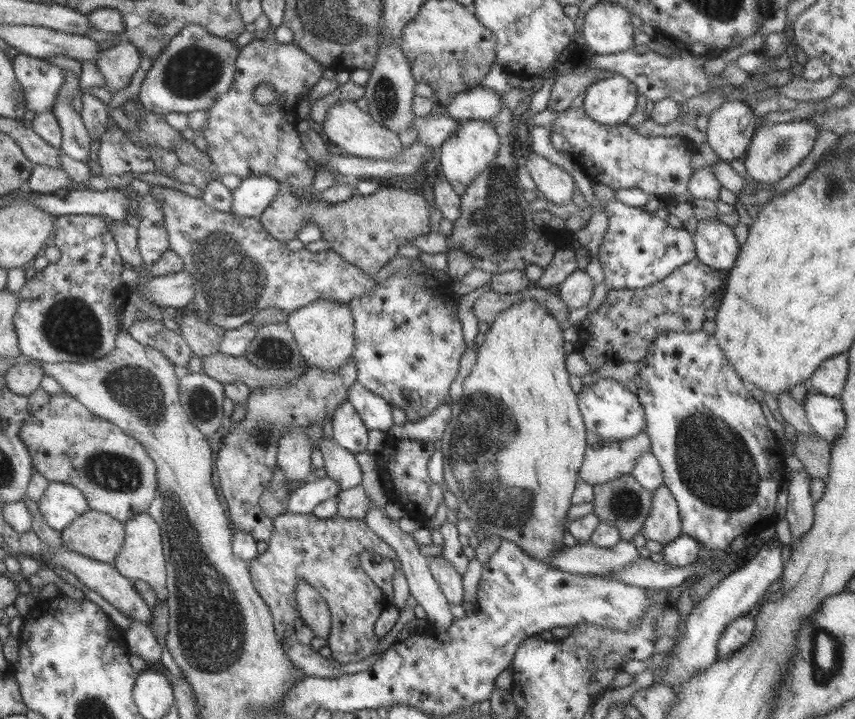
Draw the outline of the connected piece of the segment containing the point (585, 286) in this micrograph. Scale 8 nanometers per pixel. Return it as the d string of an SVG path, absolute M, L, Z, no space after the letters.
M576 268L557 287L561 302L565 303L567 310L573 310L589 304L594 284L585 271Z

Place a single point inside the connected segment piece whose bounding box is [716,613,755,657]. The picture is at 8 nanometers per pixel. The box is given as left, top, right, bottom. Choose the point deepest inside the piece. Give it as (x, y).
(735, 634)

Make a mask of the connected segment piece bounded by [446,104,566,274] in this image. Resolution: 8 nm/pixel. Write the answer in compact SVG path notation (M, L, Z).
M503 104L498 116L492 121L500 136L500 147L493 162L468 184L460 196L460 213L452 222L451 233L446 237L447 250L458 246L472 260L474 268L483 272L497 274L508 270L524 271L527 264L547 268L553 253L566 246L566 236L560 235L561 229L555 225L538 225L533 222L533 210L527 205L522 189L516 179L516 161L511 155L511 125L515 119Z

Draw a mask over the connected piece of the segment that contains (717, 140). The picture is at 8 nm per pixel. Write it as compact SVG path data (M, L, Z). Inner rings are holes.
M726 100L708 114L705 140L718 156L727 163L743 157L754 136L758 111L739 100Z

